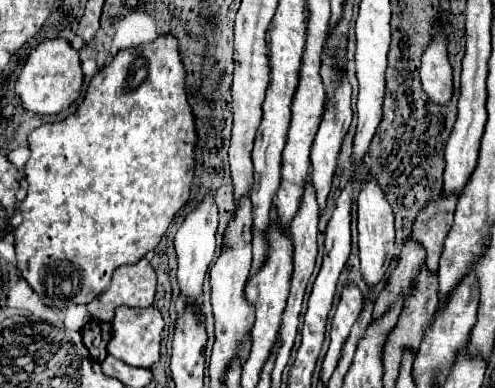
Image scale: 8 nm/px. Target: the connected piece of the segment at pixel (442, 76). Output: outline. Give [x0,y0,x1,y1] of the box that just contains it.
[422,33,452,103]

